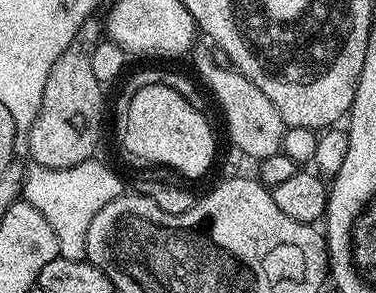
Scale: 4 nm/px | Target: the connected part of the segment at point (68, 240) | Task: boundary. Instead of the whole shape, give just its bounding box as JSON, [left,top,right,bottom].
[21,157,123,261]

